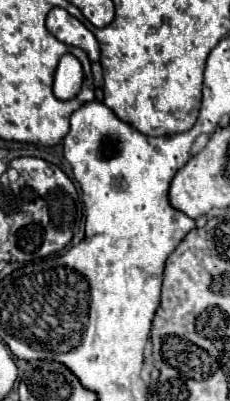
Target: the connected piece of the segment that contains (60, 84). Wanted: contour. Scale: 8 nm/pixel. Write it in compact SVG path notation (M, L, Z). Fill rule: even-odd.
M71 53L63 55L59 61L59 67L55 71L53 93L57 99L73 99L81 91L83 83L83 67L77 57Z

